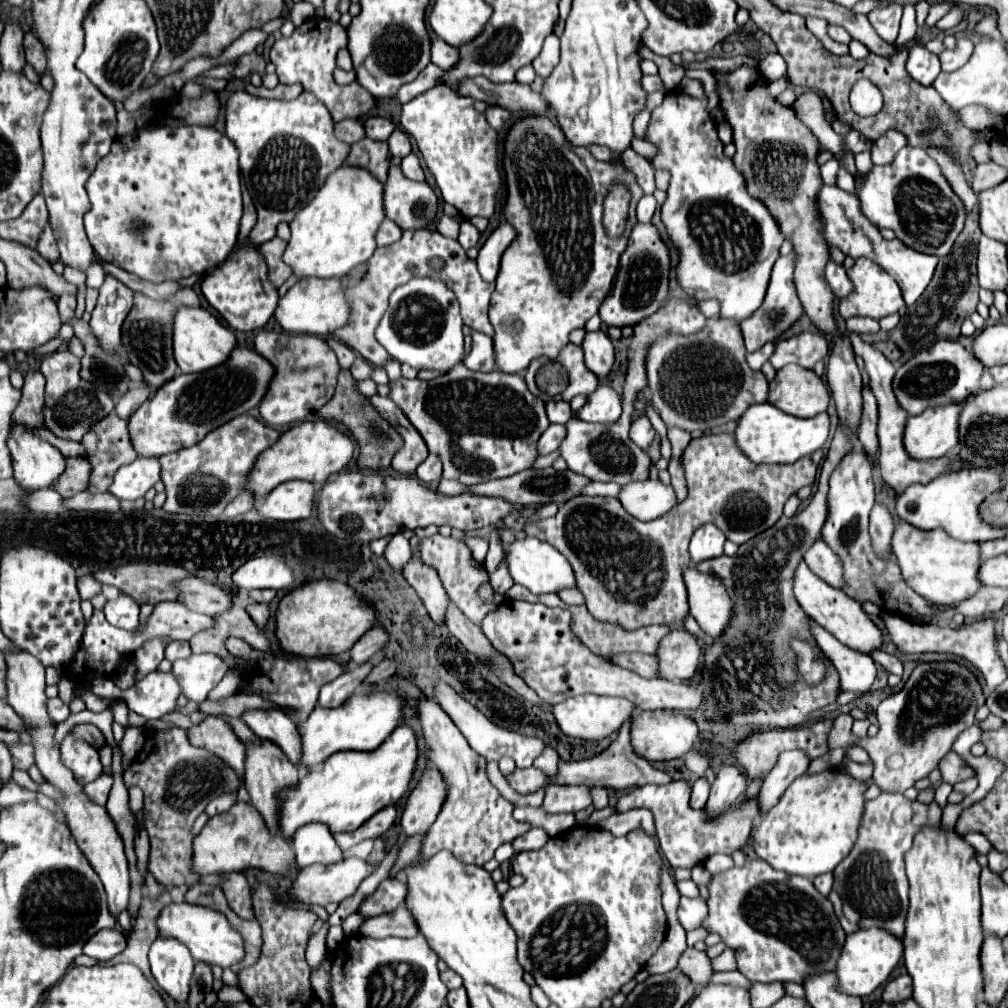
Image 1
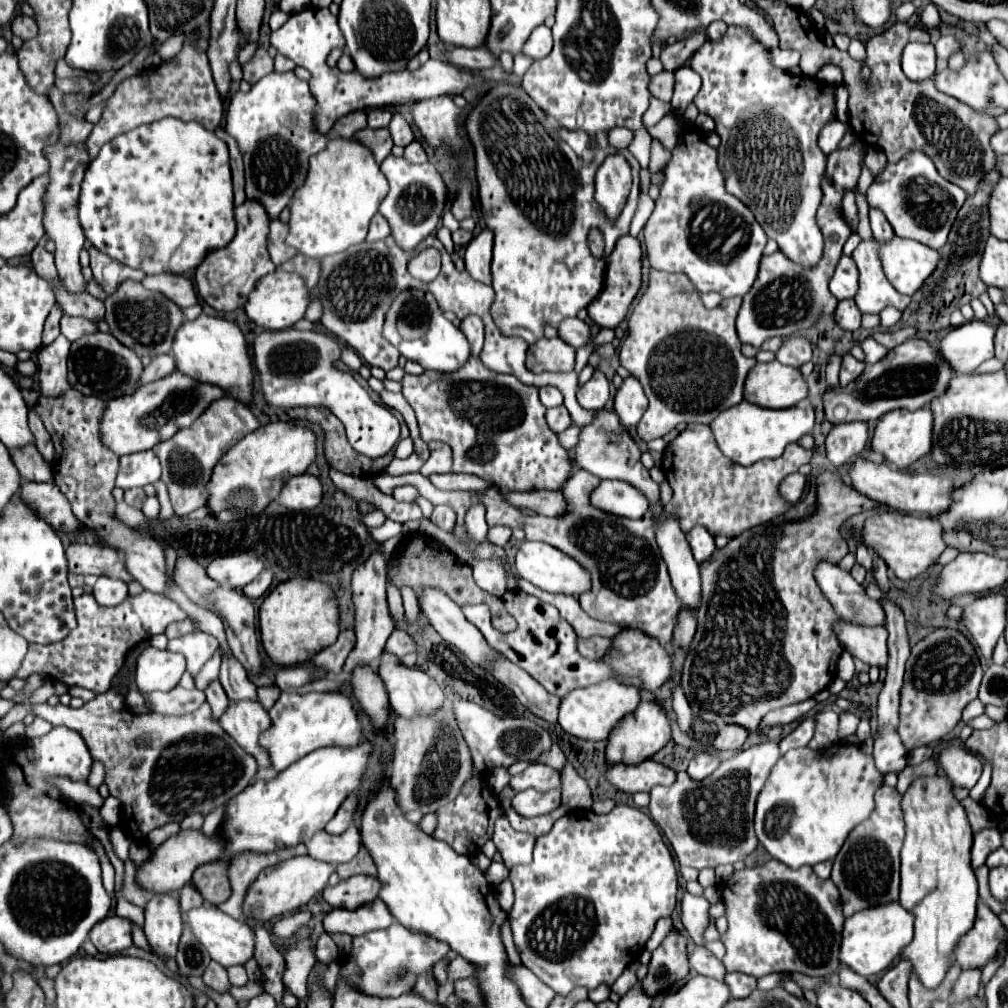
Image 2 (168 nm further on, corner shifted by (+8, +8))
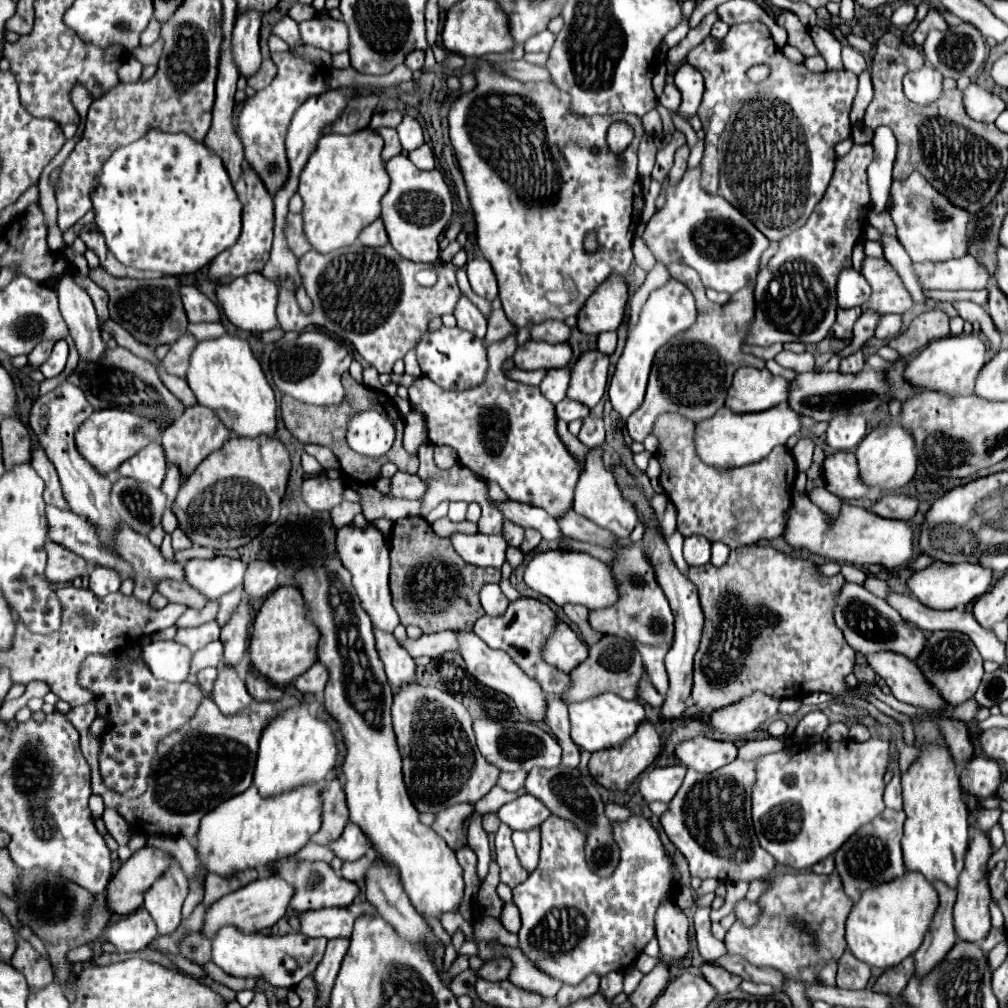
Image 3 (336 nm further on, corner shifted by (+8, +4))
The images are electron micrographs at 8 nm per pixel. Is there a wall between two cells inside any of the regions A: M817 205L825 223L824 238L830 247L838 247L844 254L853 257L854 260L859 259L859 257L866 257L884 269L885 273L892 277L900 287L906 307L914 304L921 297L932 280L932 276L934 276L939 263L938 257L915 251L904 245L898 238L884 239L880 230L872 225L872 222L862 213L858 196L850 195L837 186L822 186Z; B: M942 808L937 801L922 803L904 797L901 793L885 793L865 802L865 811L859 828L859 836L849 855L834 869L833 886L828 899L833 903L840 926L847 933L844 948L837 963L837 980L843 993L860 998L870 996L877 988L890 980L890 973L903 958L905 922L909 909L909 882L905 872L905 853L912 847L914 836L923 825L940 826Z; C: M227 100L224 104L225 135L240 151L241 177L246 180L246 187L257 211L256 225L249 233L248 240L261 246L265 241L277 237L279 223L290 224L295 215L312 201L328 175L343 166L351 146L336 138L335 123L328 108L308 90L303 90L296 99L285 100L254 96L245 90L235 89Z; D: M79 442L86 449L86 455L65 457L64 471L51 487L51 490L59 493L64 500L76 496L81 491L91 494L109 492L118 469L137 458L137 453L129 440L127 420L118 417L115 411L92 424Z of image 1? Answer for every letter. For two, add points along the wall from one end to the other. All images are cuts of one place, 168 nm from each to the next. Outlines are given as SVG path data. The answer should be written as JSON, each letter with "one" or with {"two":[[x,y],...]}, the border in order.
{"A":"one","B":{"two":[[847,935],[860,928],[877,926],[885,928],[902,938]]},"C":"one","D":{"two":[[82,459],[88,463],[90,468],[85,490]]}}

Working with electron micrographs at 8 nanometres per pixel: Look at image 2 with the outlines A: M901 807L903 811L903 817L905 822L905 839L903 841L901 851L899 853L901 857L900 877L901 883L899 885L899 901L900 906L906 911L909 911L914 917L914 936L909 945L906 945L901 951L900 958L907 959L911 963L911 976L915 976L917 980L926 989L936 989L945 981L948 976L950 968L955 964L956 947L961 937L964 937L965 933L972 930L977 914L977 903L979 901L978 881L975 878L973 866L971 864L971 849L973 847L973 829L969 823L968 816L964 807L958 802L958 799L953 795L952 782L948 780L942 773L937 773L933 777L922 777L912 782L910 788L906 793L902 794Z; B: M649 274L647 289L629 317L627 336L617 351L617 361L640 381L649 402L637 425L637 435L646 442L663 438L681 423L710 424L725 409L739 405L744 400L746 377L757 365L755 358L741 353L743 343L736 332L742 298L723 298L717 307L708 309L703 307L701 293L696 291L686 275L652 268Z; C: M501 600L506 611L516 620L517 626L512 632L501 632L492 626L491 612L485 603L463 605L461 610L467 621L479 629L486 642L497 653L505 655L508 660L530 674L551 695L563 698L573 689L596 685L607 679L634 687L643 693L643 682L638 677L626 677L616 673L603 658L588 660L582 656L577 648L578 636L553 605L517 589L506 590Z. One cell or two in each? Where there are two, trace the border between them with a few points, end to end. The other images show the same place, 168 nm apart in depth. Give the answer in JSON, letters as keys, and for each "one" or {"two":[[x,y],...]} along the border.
{"A":"one","B":"one","C":"one"}

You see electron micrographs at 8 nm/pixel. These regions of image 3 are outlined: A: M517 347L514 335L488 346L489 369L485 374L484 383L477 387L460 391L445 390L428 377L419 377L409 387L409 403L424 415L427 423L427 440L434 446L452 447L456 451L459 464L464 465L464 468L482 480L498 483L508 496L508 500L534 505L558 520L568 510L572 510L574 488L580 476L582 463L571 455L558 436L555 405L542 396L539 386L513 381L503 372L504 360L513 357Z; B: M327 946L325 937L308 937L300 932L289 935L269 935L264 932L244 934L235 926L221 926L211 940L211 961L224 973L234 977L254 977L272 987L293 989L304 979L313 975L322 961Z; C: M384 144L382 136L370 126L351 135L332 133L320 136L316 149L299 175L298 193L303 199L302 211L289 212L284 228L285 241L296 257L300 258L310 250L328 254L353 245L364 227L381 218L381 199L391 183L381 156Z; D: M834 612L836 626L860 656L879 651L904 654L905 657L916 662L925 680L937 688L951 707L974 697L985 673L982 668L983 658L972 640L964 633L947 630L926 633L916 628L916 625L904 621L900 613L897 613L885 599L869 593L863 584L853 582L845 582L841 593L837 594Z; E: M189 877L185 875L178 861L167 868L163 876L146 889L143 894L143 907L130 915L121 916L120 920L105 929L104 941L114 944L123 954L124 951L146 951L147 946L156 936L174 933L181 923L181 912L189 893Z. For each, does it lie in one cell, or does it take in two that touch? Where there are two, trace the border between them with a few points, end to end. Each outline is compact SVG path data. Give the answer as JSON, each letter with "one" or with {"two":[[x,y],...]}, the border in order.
{"A":"one","B":"one","C":{"two":[[301,213],[303,233],[312,249]]},"D":{"two":[[928,633],[923,648],[915,660]]},"E":{"two":[[143,905],[155,922],[156,931],[159,934]]}}

